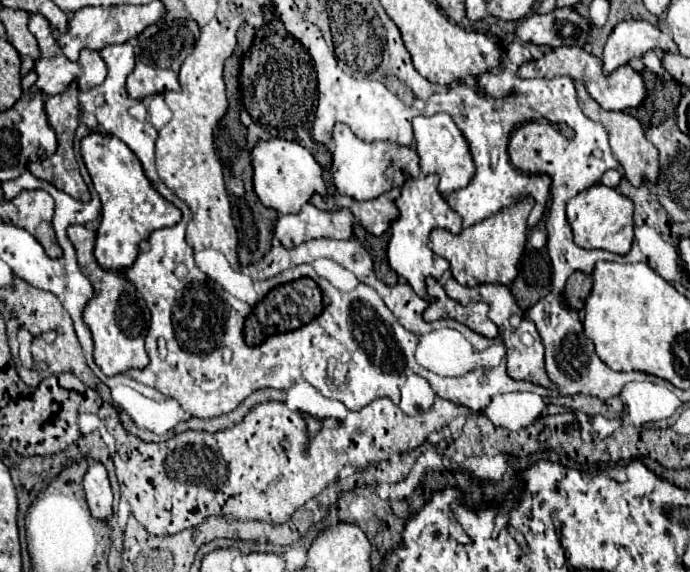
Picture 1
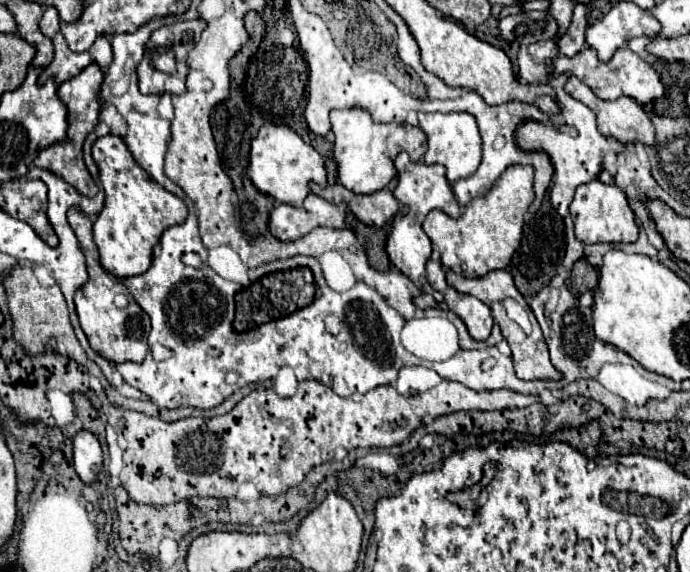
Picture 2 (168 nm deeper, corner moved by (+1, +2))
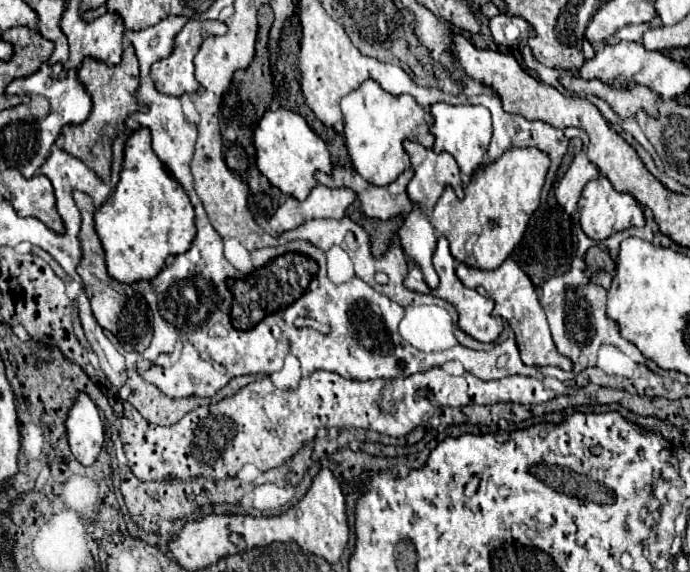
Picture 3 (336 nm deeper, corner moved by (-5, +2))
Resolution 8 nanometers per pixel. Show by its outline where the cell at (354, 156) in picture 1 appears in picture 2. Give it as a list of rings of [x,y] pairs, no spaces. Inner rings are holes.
[[[363,108],[331,110],[331,124],[335,134],[335,160],[339,164],[339,182],[355,194],[373,194],[389,184],[397,174],[393,160],[401,150],[407,150],[413,162],[419,162],[427,152],[427,136],[419,126],[405,124],[377,124]]]

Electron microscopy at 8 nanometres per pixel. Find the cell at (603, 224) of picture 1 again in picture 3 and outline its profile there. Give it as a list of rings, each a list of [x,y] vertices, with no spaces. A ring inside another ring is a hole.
[[[603,176],[585,184],[581,198],[579,198],[579,208],[581,208],[581,228],[595,242],[607,240],[611,234],[625,230],[625,228],[633,228],[633,226],[643,228],[645,226],[645,218],[643,218],[643,210],[641,210],[639,202],[627,192],[617,192],[613,188],[613,184]]]

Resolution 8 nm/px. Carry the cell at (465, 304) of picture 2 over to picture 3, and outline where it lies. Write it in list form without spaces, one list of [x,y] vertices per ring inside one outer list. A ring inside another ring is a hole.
[[[443,236],[439,238],[437,250],[435,250],[435,272],[439,274],[439,280],[441,280],[441,284],[439,284],[437,290],[431,290],[431,288],[425,284],[425,280],[423,280],[421,272],[417,270],[417,266],[407,274],[405,286],[407,286],[409,290],[413,290],[413,292],[419,292],[419,294],[433,294],[433,296],[443,298],[443,300],[447,300],[449,304],[453,304],[455,310],[459,312],[459,328],[461,328],[463,332],[467,332],[469,336],[473,336],[475,340],[479,340],[479,342],[493,342],[493,340],[497,340],[497,336],[499,336],[501,330],[503,330],[503,320],[501,320],[501,324],[499,324],[497,318],[491,316],[491,312],[493,312],[493,300],[481,296],[477,290],[465,288],[465,286],[459,282],[459,278],[455,276],[455,258],[451,256],[451,252],[449,252],[449,242],[447,242]]]

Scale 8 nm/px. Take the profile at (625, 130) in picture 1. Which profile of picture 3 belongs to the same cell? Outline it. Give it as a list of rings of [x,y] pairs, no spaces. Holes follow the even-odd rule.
[[[577,76],[571,80],[571,90],[577,94],[583,92],[603,98],[605,102],[609,102],[613,112],[623,120],[635,116],[639,110],[643,110],[647,116],[657,118],[657,104],[655,104],[657,96],[645,86],[631,86],[627,90],[621,90],[621,88],[611,88],[601,80],[583,80]]]

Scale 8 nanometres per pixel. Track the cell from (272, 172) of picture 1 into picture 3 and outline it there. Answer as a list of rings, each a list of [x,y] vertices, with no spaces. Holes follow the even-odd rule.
[[[277,108],[275,112],[271,112],[271,110],[265,112],[265,116],[261,118],[261,122],[255,130],[253,144],[257,150],[259,172],[273,186],[277,186],[283,194],[289,194],[289,196],[297,198],[299,202],[303,202],[309,196],[309,192],[317,186],[317,182],[315,182],[317,170],[321,170],[325,174],[333,172],[329,150],[327,150],[325,142],[307,126],[303,116],[299,116],[291,110]]]

